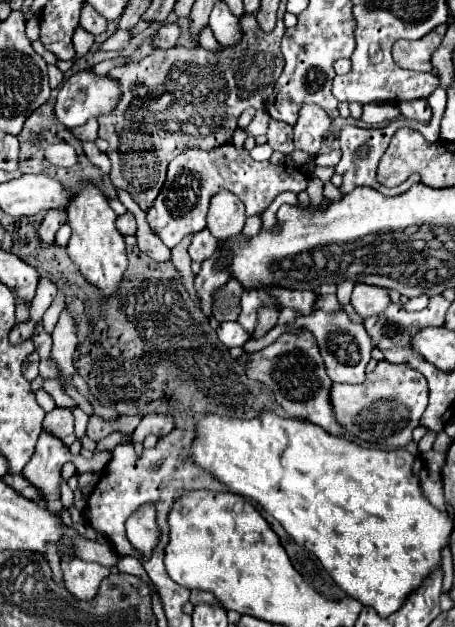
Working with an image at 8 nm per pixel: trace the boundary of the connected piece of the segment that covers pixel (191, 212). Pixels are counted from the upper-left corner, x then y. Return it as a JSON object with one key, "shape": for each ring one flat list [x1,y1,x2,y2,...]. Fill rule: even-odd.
{"shape":[[226,143,212,151,188,149,176,155,168,165,166,181,148,211,148,223,162,237,166,247,176,247,184,237,202,231,206,227,206,213,210,197,222,189,234,191,246,205,246,215,262,213,272,199,282,191,300,193,306,189,308,177,296,167,286,169,284,165,272,165,270,161,258,163,250,157,246,147,238,149,234,143]]}

